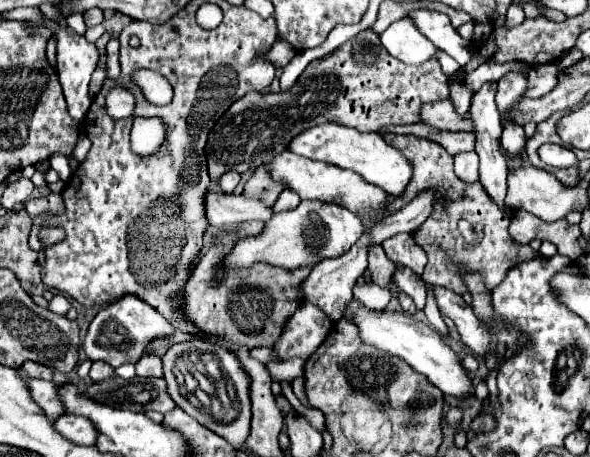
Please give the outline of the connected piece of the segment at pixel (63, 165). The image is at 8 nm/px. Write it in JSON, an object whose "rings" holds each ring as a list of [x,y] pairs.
{"rings":[[[53,155],[53,157],[49,159],[49,163],[51,163],[51,169],[55,169],[55,171],[57,171],[59,179],[61,179],[63,183],[67,183],[67,181],[69,181],[69,177],[71,177],[69,159],[67,159],[67,157],[63,157],[63,155]]]}

